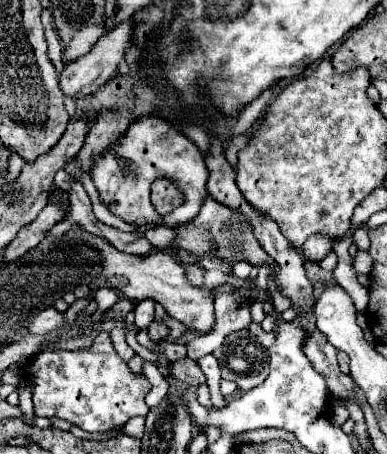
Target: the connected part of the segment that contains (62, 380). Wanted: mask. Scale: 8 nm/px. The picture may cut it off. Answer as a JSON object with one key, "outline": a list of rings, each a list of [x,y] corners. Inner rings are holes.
{"outline":[[[100,332],[94,338],[90,348],[82,348],[82,350],[74,350],[74,352],[46,350],[46,352],[36,354],[30,360],[30,364],[26,366],[26,378],[34,386],[34,414],[36,416],[64,418],[70,424],[74,424],[80,430],[90,432],[90,434],[102,434],[102,432],[112,430],[114,426],[124,426],[130,418],[146,416],[150,410],[144,402],[144,398],[150,390],[150,382],[146,380],[146,376],[132,374],[128,364],[124,364],[122,358],[116,354],[108,332]]]}

